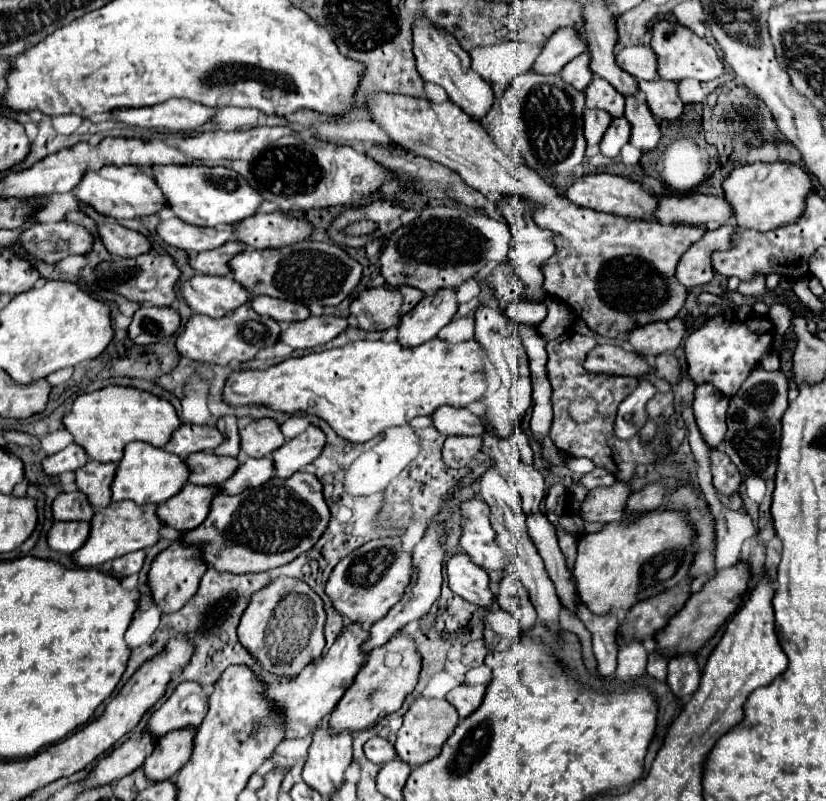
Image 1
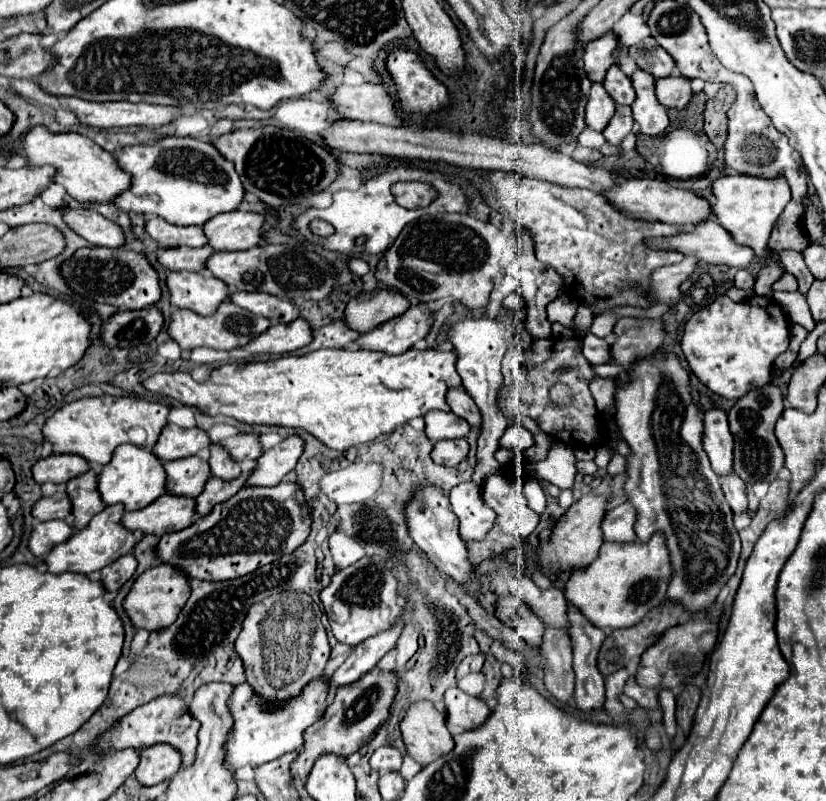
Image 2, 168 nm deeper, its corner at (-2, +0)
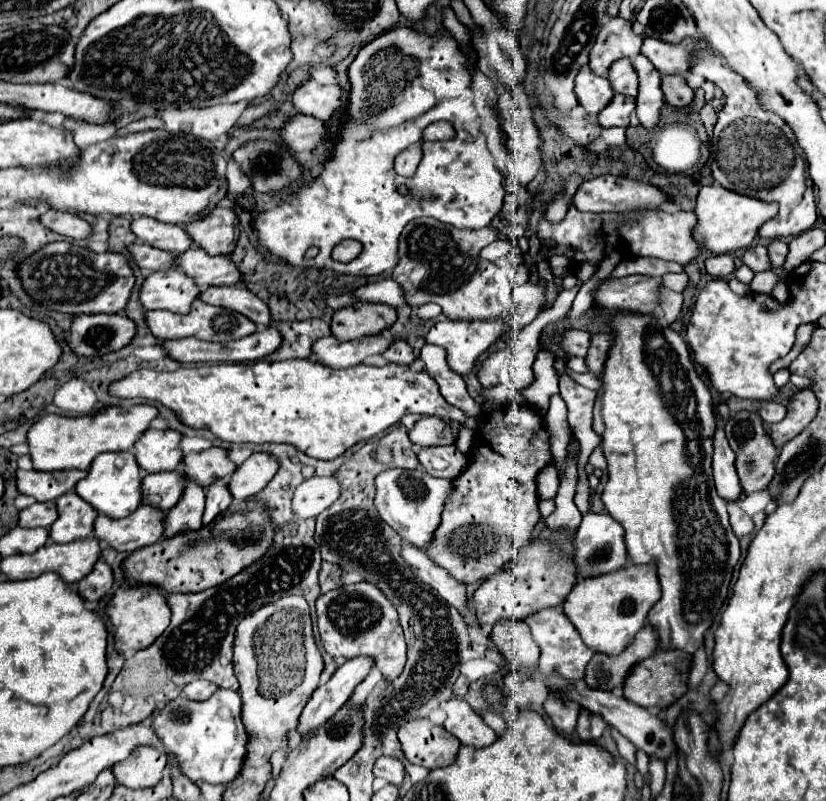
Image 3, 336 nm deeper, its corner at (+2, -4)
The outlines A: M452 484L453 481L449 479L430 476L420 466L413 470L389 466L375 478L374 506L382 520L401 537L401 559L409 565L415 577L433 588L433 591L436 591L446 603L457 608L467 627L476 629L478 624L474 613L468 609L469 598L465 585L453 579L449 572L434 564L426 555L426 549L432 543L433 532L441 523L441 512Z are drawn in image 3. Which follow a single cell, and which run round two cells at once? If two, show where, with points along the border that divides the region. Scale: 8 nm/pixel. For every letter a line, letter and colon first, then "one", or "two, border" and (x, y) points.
A: two, border (402, 541), (407, 540), (425, 551)

